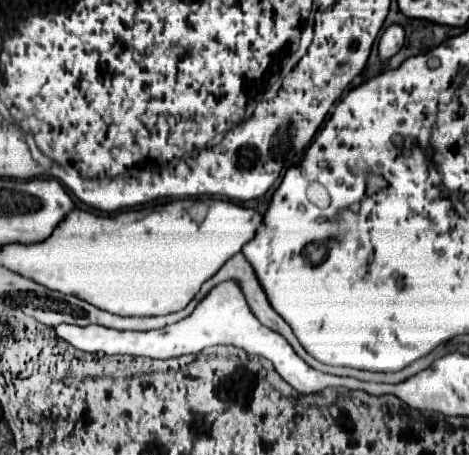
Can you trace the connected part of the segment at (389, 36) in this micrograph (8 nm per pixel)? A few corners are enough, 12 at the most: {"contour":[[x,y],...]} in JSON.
{"contour":[[389,26],[379,38],[379,58],[395,56],[405,40],[401,26]]}

